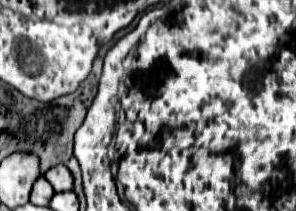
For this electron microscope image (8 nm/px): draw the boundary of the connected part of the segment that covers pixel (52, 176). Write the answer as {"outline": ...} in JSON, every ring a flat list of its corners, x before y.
{"outline":[[55,165,45,173,45,179,53,185,55,191,71,191,73,189,73,175,65,165]]}

